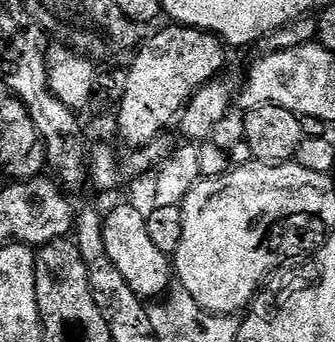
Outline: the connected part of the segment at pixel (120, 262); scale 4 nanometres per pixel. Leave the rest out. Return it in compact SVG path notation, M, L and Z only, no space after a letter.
M128 201L122 202L122 207L117 207L110 215L104 216L103 245L107 245L107 257L111 257L111 265L119 269L123 281L131 285L133 292L140 295L142 300L157 301L161 299L161 294L164 296L170 290L169 279L171 283L175 272L171 266L170 256L159 253L159 249L151 241L151 236L147 234L145 217Z

